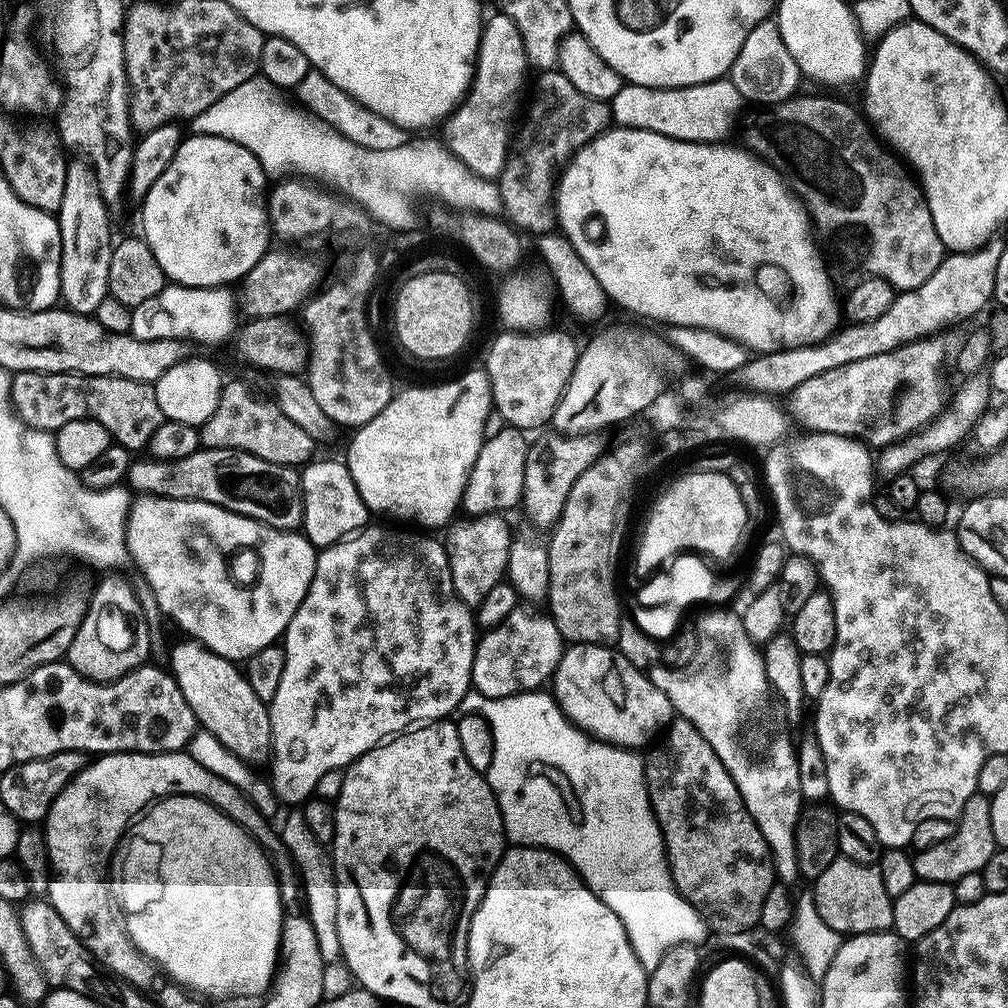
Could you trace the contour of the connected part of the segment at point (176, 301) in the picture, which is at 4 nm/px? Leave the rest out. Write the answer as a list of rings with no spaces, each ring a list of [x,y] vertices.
[[[169,283],[157,296],[146,298],[146,302],[132,309],[131,335],[143,340],[174,338],[185,342],[197,340],[200,344],[220,344],[238,328],[238,300],[232,297],[232,291],[228,286],[187,288],[181,284]]]

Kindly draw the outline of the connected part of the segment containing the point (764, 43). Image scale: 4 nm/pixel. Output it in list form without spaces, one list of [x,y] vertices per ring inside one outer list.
[[[769,18],[758,22],[746,34],[746,42],[742,42],[742,50],[738,50],[738,58],[734,58],[730,69],[730,79],[738,86],[738,94],[742,94],[745,102],[752,100],[760,106],[781,104],[797,95],[796,88],[802,81],[802,73],[798,62],[786,50],[786,42],[782,42],[782,34],[775,19]]]

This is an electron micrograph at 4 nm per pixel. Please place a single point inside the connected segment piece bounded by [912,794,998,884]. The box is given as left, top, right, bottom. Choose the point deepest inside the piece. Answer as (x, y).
(971, 845)

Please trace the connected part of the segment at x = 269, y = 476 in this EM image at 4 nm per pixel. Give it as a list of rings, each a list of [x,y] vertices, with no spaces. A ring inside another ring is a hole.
[[[201,447],[194,454],[177,460],[154,460],[151,458],[133,459],[128,467],[126,484],[129,489],[140,494],[165,496],[175,500],[201,500],[222,506],[234,514],[242,514],[262,522],[268,528],[277,528],[283,532],[297,531],[304,523],[304,492],[300,489],[301,473],[295,468],[278,466],[266,462],[249,452],[240,452],[236,448]]]

